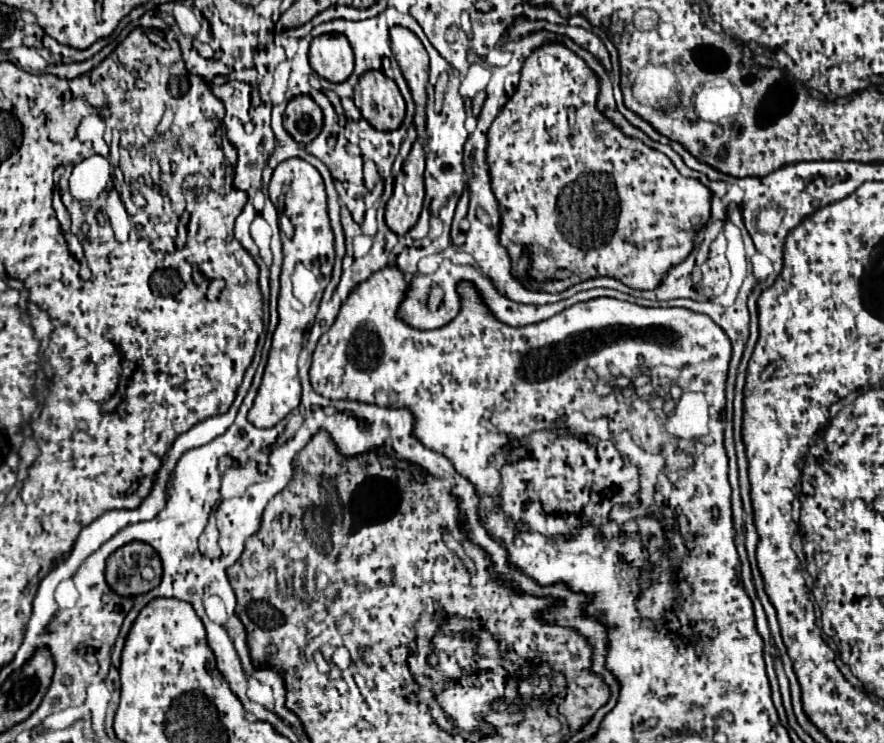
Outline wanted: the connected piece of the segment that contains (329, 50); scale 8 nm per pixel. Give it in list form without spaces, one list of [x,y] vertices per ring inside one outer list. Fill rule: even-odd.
[[[320,35],[310,45],[310,67],[326,81],[344,83],[354,71],[354,53],[344,35]]]

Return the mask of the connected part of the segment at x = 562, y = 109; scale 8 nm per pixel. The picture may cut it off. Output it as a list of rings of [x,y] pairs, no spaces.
[[[558,43],[544,45],[544,47],[536,49],[524,61],[524,67],[520,71],[520,85],[518,85],[516,93],[508,99],[508,103],[504,105],[500,115],[494,119],[494,123],[488,131],[486,161],[490,167],[492,191],[502,209],[500,243],[508,249],[508,253],[512,253],[512,257],[516,257],[514,261],[518,261],[522,257],[522,251],[528,245],[532,247],[532,257],[530,257],[532,265],[528,269],[528,279],[526,279],[526,285],[530,289],[538,289],[538,291],[546,291],[546,293],[560,293],[576,283],[582,283],[586,279],[594,279],[600,275],[620,279],[624,285],[628,285],[632,289],[654,289],[660,283],[660,277],[664,277],[664,273],[672,265],[684,261],[684,257],[692,249],[692,237],[696,235],[696,229],[700,229],[700,225],[704,225],[704,221],[708,221],[710,191],[700,181],[682,177],[664,153],[650,149],[642,141],[630,139],[620,129],[616,129],[602,113],[598,113],[596,95],[598,95],[598,79],[594,77],[594,73],[586,67],[586,63],[578,55],[574,55],[570,49],[566,49],[564,45],[558,45]]]

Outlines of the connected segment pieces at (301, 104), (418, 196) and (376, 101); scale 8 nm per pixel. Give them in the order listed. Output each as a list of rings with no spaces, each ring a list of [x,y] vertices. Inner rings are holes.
[[[294,97],[284,113],[284,129],[298,143],[312,143],[322,131],[322,109],[310,97]]]
[[[414,143],[402,167],[402,175],[386,205],[386,225],[396,235],[406,235],[418,221],[425,198],[424,171],[426,153],[422,143]]]
[[[382,70],[367,71],[354,88],[354,103],[362,117],[378,131],[398,129],[404,121],[406,105],[394,81]]]

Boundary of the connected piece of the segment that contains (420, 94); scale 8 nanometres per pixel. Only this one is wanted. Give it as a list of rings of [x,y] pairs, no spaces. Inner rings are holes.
[[[394,27],[390,29],[390,47],[392,53],[400,65],[400,71],[412,91],[412,99],[416,103],[416,129],[418,129],[418,141],[424,141],[426,137],[426,101],[428,101],[428,53],[420,39],[404,29]]]

